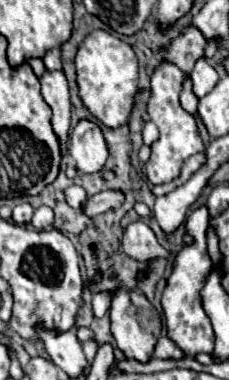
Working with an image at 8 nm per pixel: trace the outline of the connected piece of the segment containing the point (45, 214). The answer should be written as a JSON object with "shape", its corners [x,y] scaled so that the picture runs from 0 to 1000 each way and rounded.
{"shape":[[[197,539],[170,545],[170,550],[153,550],[135,592],[153,603],[223,603],[231,597],[231,555],[214,545],[197,545]]]}

